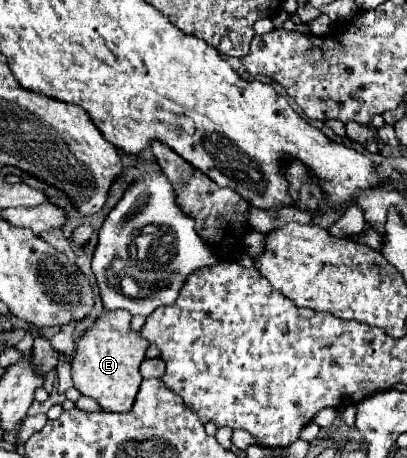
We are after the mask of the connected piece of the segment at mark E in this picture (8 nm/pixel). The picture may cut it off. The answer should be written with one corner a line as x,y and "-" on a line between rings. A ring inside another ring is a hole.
117,310
117,312
103,312
93,328
85,332
85,336
77,342
77,354
71,366
73,386
93,400
103,410
113,412
129,412
133,408
137,390
141,386
141,372
139,366
145,360
149,342
141,340
141,334
131,328
131,314

